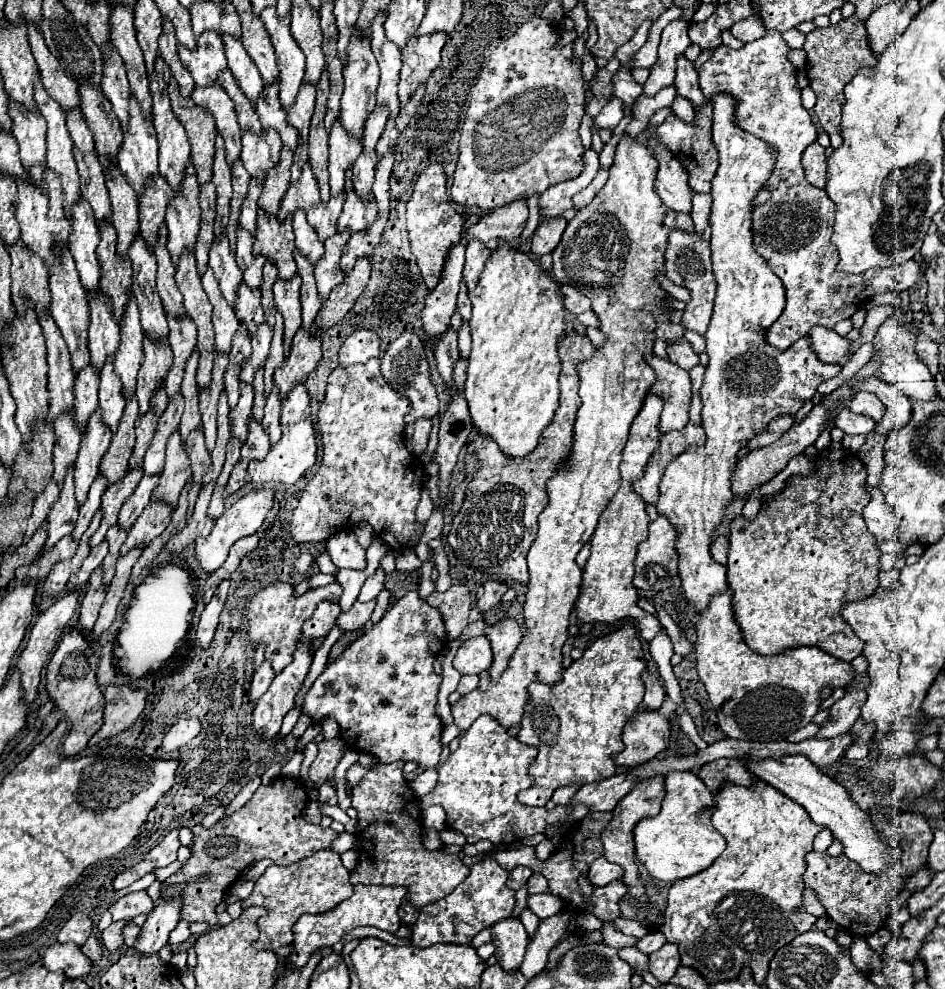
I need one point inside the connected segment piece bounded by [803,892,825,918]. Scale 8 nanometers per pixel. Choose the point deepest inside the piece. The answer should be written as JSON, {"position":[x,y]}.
{"position":[811,904]}

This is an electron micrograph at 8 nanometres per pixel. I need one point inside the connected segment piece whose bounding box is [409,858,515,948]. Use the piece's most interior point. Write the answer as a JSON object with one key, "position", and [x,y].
{"position":[484,897]}

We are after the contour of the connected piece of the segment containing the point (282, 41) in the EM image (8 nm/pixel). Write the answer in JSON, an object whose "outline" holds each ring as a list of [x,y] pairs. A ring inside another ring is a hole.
{"outline":[[[265,8],[261,12],[261,20],[265,24],[265,30],[273,42],[275,54],[277,54],[277,66],[279,66],[279,100],[287,112],[291,112],[291,104],[295,104],[299,86],[303,82],[305,72],[305,54],[297,48],[297,42],[293,40],[289,32],[289,18],[279,20],[275,14],[275,8]]]}

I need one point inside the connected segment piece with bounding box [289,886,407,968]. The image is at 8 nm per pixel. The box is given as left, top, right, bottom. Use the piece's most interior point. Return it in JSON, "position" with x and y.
{"position":[377,906]}

